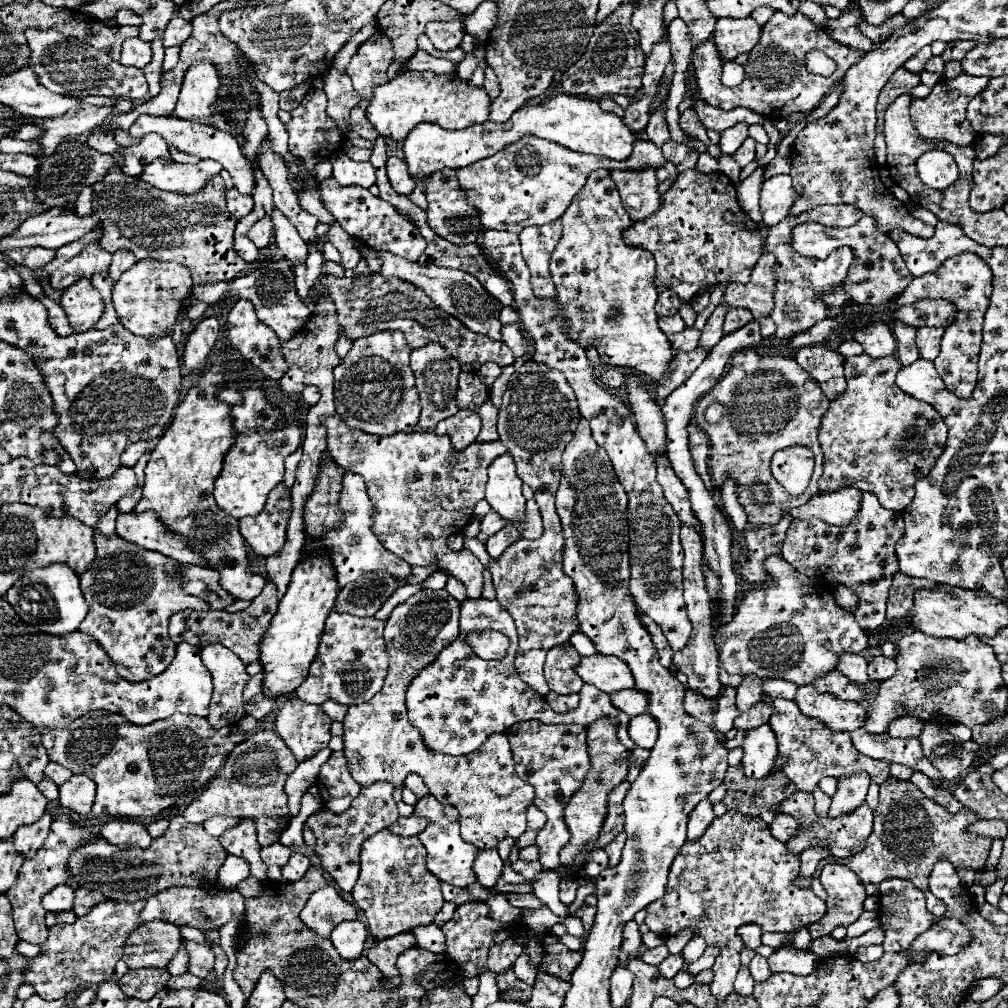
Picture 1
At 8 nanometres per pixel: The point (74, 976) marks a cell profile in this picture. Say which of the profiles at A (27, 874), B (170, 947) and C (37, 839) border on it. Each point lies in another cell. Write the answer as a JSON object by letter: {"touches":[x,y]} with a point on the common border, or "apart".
{"A":{"touches":[47,937]},"B":{"touches":[128,936]},"C":"apart"}

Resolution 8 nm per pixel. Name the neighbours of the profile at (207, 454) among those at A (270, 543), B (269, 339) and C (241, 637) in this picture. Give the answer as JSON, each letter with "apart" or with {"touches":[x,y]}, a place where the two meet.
{"A":{"touches":[243,537]},"B":{"touches":[240,355]},"C":{"touches":[260,592]}}

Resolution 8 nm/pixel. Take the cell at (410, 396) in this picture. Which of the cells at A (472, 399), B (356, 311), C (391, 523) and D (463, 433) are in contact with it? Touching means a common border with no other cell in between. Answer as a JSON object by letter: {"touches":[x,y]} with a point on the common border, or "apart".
{"A":"apart","B":{"touches":[387,330]},"C":{"touches":[371,433]},"D":"apart"}

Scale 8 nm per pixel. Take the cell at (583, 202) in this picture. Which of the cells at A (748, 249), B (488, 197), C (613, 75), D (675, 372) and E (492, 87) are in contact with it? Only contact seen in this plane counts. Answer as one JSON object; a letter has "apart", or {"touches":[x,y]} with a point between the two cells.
{"A":{"touches":[645,250]},"B":{"touches":[581,187]},"C":"apart","D":{"touches":[668,369]},"E":"apart"}

